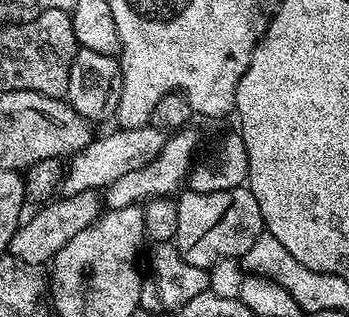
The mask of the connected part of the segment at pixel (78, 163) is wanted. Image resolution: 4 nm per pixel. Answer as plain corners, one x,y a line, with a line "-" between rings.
151,124
134,129
114,128
114,133
94,136
79,152
68,158
63,189
66,194
95,189
104,190
105,186
115,183
115,179
147,167
163,151
167,140
166,130
157,129

